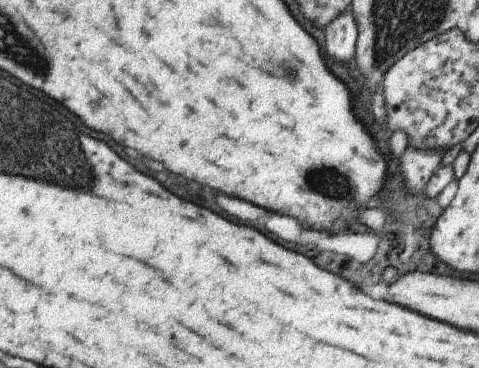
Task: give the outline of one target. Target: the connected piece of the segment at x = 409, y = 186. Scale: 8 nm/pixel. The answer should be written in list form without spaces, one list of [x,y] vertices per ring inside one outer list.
[[[408,144],[400,158],[400,174],[408,194],[421,194],[436,168],[442,165],[442,159],[448,150],[440,148],[444,146],[430,146],[426,147],[426,150],[418,150]]]

